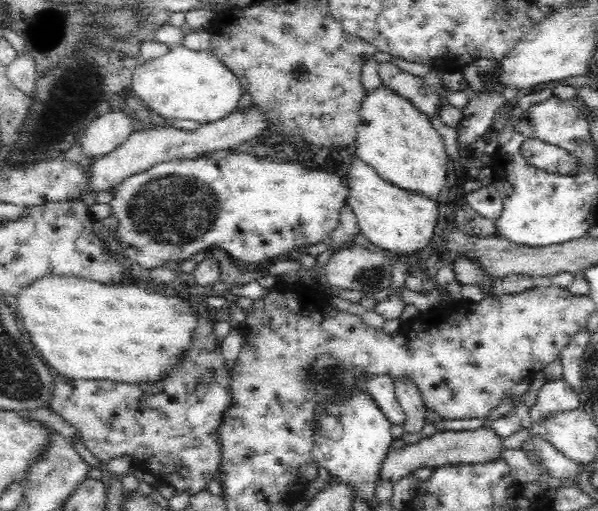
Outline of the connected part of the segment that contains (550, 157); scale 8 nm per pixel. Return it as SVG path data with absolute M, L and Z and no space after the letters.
M535 138L524 142L520 152L527 158L528 164L549 173L576 176L582 166L582 161L566 149Z

